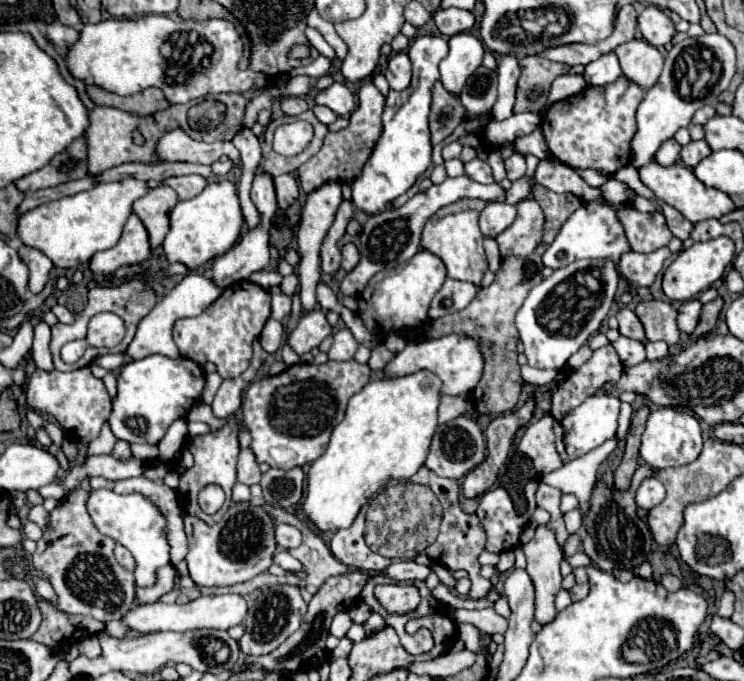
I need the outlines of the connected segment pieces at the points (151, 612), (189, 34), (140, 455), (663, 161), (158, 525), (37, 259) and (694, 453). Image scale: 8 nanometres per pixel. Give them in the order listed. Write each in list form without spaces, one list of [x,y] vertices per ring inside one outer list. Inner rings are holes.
[[[217,595],[217,597],[197,597],[185,605],[151,603],[131,609],[123,619],[131,631],[155,633],[155,631],[189,631],[189,629],[229,629],[241,625],[245,619],[247,603],[241,595]]]
[[[147,15],[139,19],[107,19],[95,25],[85,25],[79,33],[77,43],[73,43],[65,55],[67,69],[75,79],[91,79],[95,85],[103,87],[105,91],[117,93],[117,95],[131,95],[139,93],[147,87],[159,87],[165,93],[165,99],[171,105],[177,103],[187,103],[191,99],[199,99],[205,95],[215,95],[215,93],[227,93],[227,91],[245,91],[253,85],[257,87],[269,87],[273,83],[271,77],[267,75],[257,75],[253,71],[239,71],[237,63],[243,55],[243,41],[237,35],[235,27],[229,21],[173,21],[167,15]],[[199,37],[207,39],[213,47],[213,55],[209,59],[209,65],[193,65],[191,57],[187,55],[189,39],[197,41]]]
[[[149,443],[145,444],[130,444],[131,451],[137,459],[141,459],[141,461],[145,461],[145,463],[149,463],[149,459],[155,459],[157,455],[159,455],[159,449],[157,449],[157,445],[149,445]]]
[[[669,139],[669,141],[665,141],[665,143],[659,147],[655,161],[657,161],[659,165],[663,165],[663,167],[675,165],[675,163],[679,161],[679,149],[681,149],[681,145],[679,145],[677,141]]]
[[[91,489],[87,497],[87,511],[93,525],[113,541],[121,543],[135,557],[135,581],[137,587],[153,587],[157,581],[157,569],[169,563],[169,543],[165,539],[165,517],[143,495],[119,495],[113,489]]]
[[[25,245],[19,249],[19,257],[29,267],[29,291],[37,295],[45,287],[53,263],[41,251],[25,247]]]
[[[657,407],[647,421],[647,429],[641,439],[641,457],[651,467],[675,467],[695,461],[703,447],[701,427],[695,415],[683,413],[675,407]]]

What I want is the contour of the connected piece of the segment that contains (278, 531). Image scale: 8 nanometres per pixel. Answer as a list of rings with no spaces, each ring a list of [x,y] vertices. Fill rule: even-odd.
[[[275,525],[275,541],[283,549],[291,549],[301,545],[301,531],[291,525]]]

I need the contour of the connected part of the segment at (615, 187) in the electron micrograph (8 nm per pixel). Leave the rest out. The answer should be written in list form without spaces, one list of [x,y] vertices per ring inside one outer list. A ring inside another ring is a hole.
[[[609,177],[609,183],[601,185],[601,193],[603,199],[615,199],[615,203],[627,203],[631,197],[631,189],[615,177]]]

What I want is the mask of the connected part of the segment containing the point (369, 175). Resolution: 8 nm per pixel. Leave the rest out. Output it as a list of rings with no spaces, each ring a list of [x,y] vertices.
[[[423,35],[413,39],[407,51],[413,63],[413,81],[405,91],[389,91],[383,109],[383,131],[375,143],[361,175],[353,181],[351,201],[367,215],[385,211],[385,207],[403,195],[417,177],[431,163],[431,139],[427,127],[427,115],[431,105],[431,87],[439,79],[439,61],[447,55],[447,41],[435,35]]]

